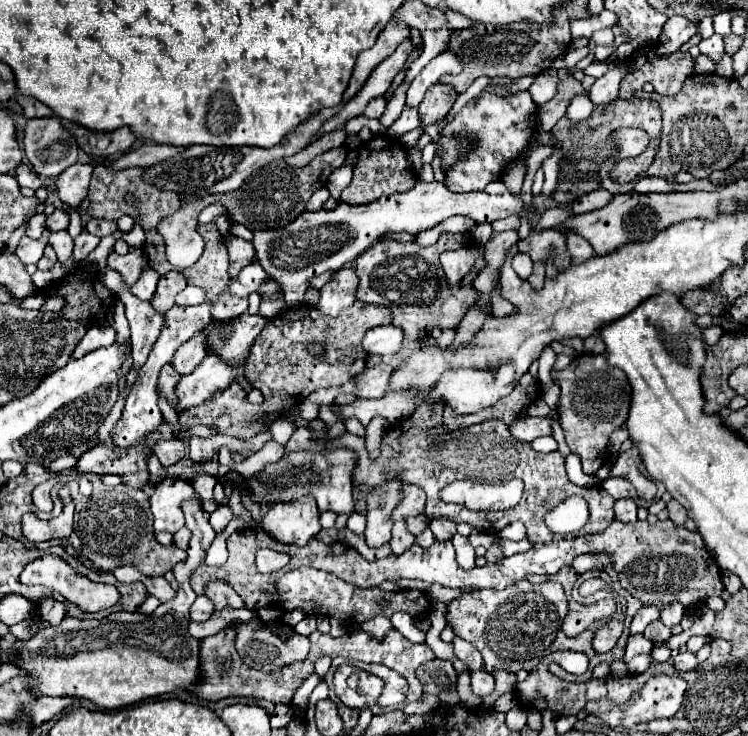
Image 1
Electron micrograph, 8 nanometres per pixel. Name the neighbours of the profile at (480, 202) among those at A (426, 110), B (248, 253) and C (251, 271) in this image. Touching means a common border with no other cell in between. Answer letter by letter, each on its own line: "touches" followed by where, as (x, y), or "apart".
A: apart
B: touches (254, 249)
C: touches (263, 268)

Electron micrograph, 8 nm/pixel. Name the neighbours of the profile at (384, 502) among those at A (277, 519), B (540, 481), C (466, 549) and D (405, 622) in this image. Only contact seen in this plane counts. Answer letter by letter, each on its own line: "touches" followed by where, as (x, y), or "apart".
A: apart
B: touches (389, 480)
C: apart
D: apart

